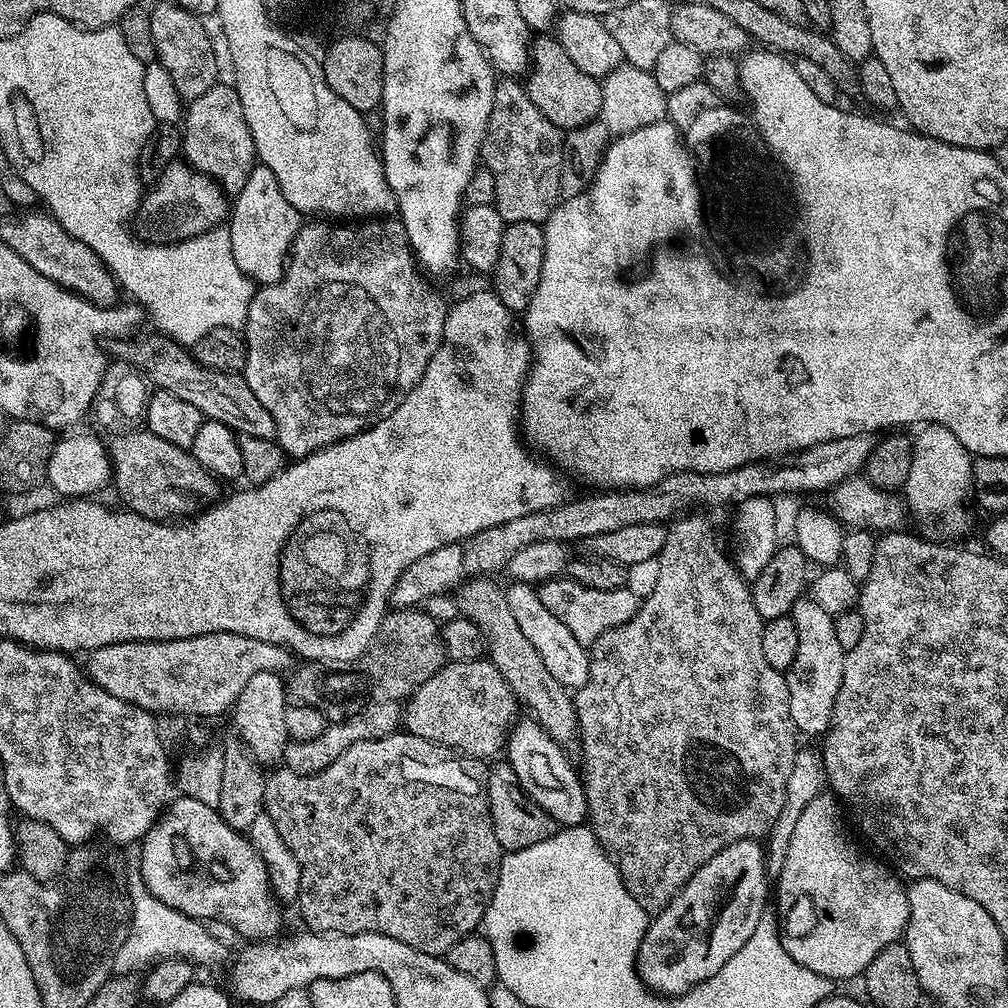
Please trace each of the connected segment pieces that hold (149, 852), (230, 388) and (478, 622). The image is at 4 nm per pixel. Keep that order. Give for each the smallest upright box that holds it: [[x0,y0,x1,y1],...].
[[138,795,281,942],[111,334,276,441],[455,576,578,746]]

